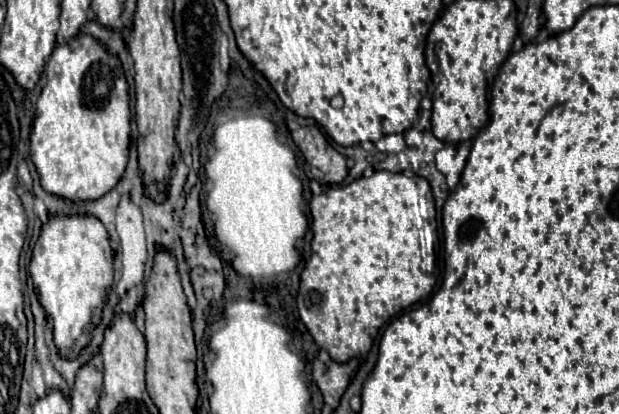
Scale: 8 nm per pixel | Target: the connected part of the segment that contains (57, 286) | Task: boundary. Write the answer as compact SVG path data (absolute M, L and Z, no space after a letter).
M50 215L48 223L42 227L40 239L34 247L30 275L36 285L38 301L46 311L46 317L52 321L54 343L58 353L66 359L76 359L80 351L90 343L90 333L98 327L102 309L108 301L108 293L112 287L112 247L104 225L94 217L58 217Z

